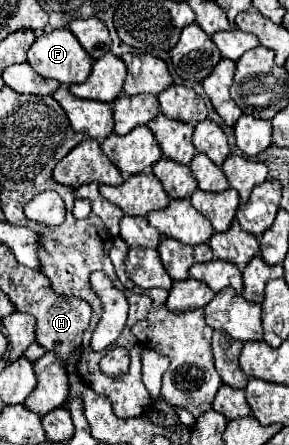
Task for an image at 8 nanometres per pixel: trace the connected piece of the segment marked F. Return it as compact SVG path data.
M60 28L60 30L52 30L46 34L40 34L36 38L36 44L30 48L28 52L28 64L44 78L54 78L64 86L76 84L76 82L84 82L90 76L92 70L92 58L86 56L86 50L78 44L76 36L72 36L72 32L68 28Z

